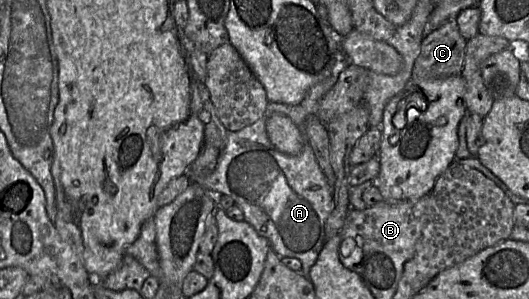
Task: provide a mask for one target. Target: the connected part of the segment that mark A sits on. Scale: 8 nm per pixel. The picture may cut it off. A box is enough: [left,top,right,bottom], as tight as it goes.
[195,50,349,280]

